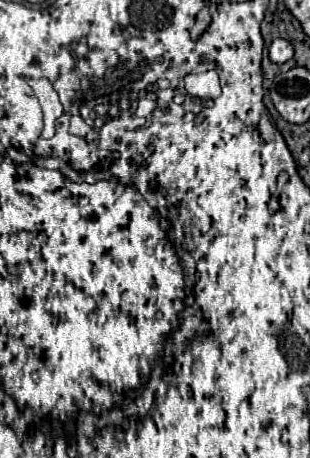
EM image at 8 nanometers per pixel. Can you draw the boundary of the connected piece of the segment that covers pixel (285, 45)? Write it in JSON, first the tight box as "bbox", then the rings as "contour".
{"bbox":[269,38,293,64],"contour":[[[275,38],[273,44],[269,46],[269,58],[275,64],[283,64],[283,62],[293,58],[293,46],[287,40],[283,40],[283,38]]]}

